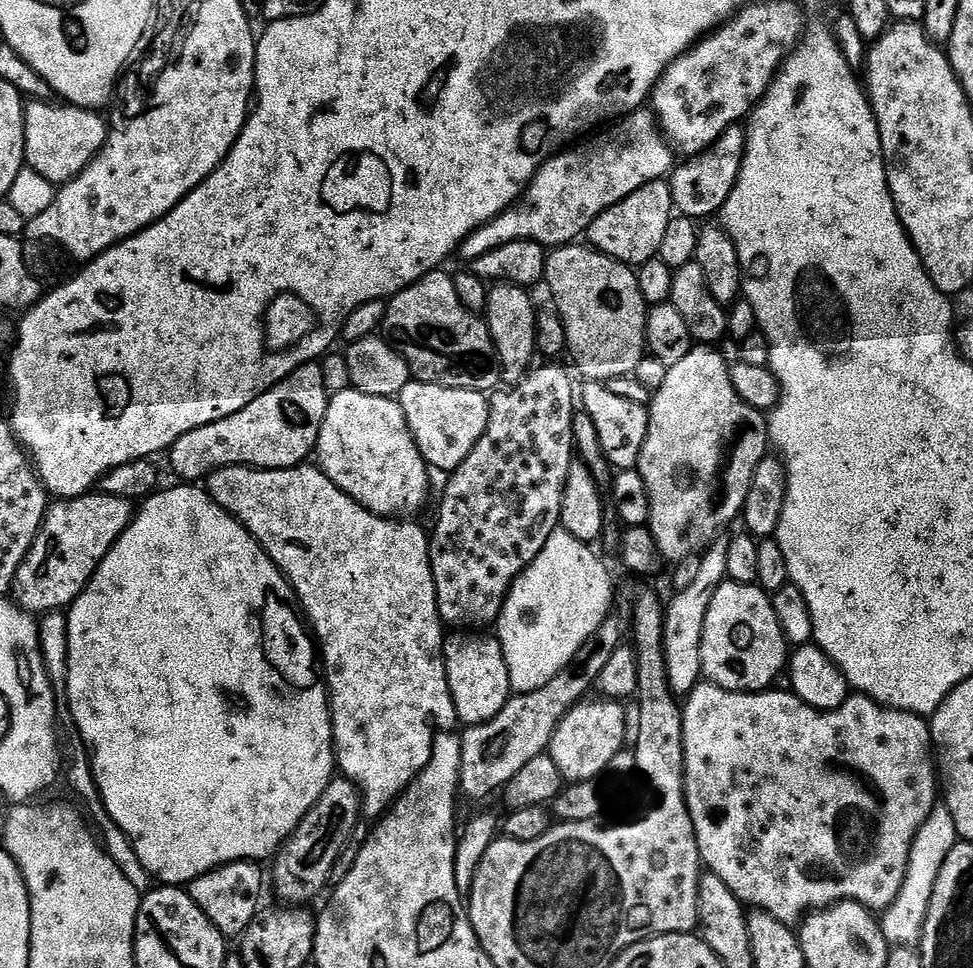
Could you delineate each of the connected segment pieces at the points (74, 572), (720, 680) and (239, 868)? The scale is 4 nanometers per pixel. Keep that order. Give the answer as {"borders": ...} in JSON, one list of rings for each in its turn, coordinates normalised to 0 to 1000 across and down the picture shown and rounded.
{"borders":[[[[106,506],[74,517],[59,515],[45,530],[41,551],[27,572],[16,594],[14,620],[30,634],[48,634],[69,629],[86,613],[86,607],[109,572],[136,539],[138,525],[126,512],[112,512]]],[[[745,601],[736,608],[730,628],[726,630],[726,643],[721,651],[719,692],[731,706],[751,715],[784,715],[792,712],[801,694],[807,693],[812,682],[812,666],[806,660],[806,652],[800,643],[800,634],[793,625],[793,616],[777,603]]],[[[244,888],[242,893],[229,893],[210,905],[205,905],[192,914],[191,919],[199,928],[199,932],[216,948],[216,952],[232,969],[250,968],[268,941],[267,925],[273,917],[273,901],[266,892]]]]}

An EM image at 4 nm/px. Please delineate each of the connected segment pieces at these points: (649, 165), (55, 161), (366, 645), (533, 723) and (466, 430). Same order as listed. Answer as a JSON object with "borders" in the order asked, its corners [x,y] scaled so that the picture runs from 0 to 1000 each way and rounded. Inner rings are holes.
{"borders":[[[[656,114],[652,117],[646,117],[645,119],[642,119],[637,125],[634,125],[631,129],[628,129],[624,132],[627,133],[615,139],[608,147],[602,147],[597,152],[594,151],[595,149],[589,150],[588,152],[590,153],[585,152],[579,154],[578,156],[571,158],[571,160],[562,163],[559,168],[555,170],[554,176],[550,179],[547,185],[543,188],[538,200],[535,201],[535,205],[528,208],[528,210],[526,210],[524,214],[519,216],[519,218],[514,219],[513,222],[503,228],[503,230],[497,231],[486,239],[484,243],[482,243],[473,252],[471,256],[472,262],[474,261],[476,267],[481,269],[481,271],[488,271],[490,267],[495,264],[495,262],[503,261],[504,258],[511,257],[512,254],[520,253],[526,249],[534,248],[552,249],[560,256],[579,255],[582,252],[589,251],[592,247],[595,247],[603,239],[610,225],[617,223],[623,218],[623,216],[626,216],[627,213],[631,213],[635,209],[643,206],[643,204],[652,199],[654,196],[658,195],[659,192],[666,190],[668,187],[681,185],[690,179],[690,176],[693,171],[693,159],[689,152],[682,148],[681,142],[677,138],[676,130],[673,126],[673,121],[667,115]]],[[[58,107],[28,108],[25,122],[25,164],[28,173],[43,180],[43,184],[65,192],[98,165],[111,144],[113,132],[107,129],[102,115]]],[[[313,477],[305,483],[256,483],[240,479],[217,493],[216,511],[254,545],[296,596],[327,662],[341,732],[345,793],[370,819],[373,842],[390,845],[442,787],[444,751],[449,748],[449,753],[460,754],[471,744],[454,677],[458,649],[448,621],[440,571],[442,554],[422,541],[422,536],[386,533],[339,498],[332,483],[319,480]]],[[[605,663],[593,678],[583,686],[577,694],[569,696],[561,709],[553,709],[553,713],[535,715],[527,718],[519,725],[515,736],[497,748],[486,748],[478,751],[473,760],[473,806],[471,814],[485,826],[497,826],[505,818],[517,815],[541,791],[541,787],[549,787],[549,783],[560,780],[564,776],[567,763],[578,742],[591,727],[597,726],[605,718],[604,715],[614,706],[617,696],[619,678],[613,675],[612,664]]],[[[424,392],[411,404],[409,416],[423,445],[432,472],[441,485],[448,487],[449,483],[455,490],[468,488],[475,477],[479,477],[483,465],[487,465],[491,452],[495,452],[502,439],[504,413],[496,405],[446,399]]]]}

